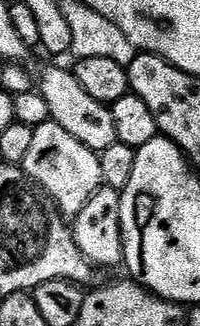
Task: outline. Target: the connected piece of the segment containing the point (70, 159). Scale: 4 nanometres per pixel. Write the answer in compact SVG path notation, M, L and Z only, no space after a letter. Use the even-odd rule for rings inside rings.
M53 122L34 129L28 155L24 157L20 167L67 218L78 216L88 203L88 198L92 198L92 194L96 194L96 190L103 187L98 153L84 146L84 142L76 142L76 138L72 138L72 134L64 130L64 126Z

